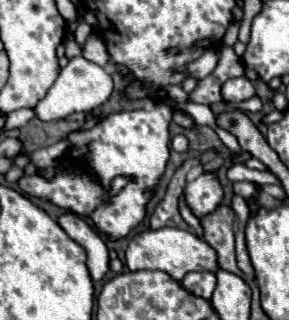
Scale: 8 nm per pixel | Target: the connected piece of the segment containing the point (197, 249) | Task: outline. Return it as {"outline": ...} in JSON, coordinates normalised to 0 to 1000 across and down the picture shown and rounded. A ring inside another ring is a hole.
{"outline":[[[547,713],[547,719],[498,719],[478,725],[443,775],[436,775],[436,831],[471,850],[471,844],[567,844],[581,850],[602,875],[630,875],[651,850],[678,844],[713,844],[713,850],[747,850],[754,844],[754,794],[747,781],[678,731],[623,713]]]}

